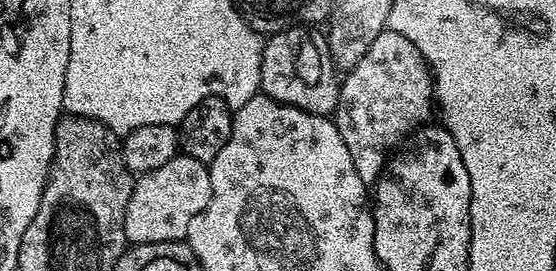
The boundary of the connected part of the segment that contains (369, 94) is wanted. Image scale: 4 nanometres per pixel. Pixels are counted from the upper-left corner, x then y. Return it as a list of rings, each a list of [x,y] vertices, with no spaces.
[[[388,30],[371,42],[365,57],[346,76],[339,84],[335,123],[343,142],[347,142],[347,150],[351,150],[359,178],[366,186],[373,186],[385,170],[387,157],[398,147],[396,144],[412,130],[413,120],[419,119],[429,104],[431,108],[435,81],[416,46],[407,42],[403,34]]]

